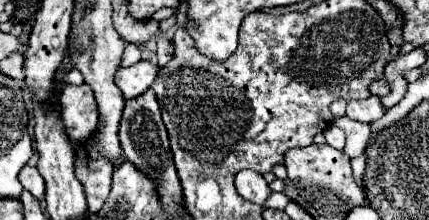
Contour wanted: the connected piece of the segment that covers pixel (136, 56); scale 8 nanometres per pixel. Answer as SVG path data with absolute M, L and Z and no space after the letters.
M127 44L125 52L123 52L123 58L121 58L121 66L129 66L129 64L133 64L135 60L143 60L141 54L143 54L143 50L141 50L139 46L135 46L135 44Z

